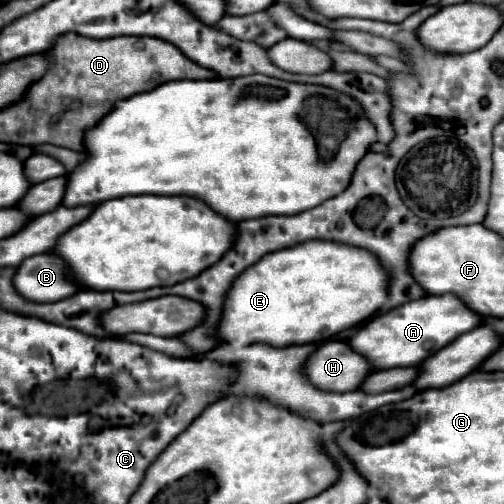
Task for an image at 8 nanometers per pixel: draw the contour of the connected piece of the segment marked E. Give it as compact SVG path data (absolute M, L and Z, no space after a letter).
M310 240L308 244L298 244L296 248L272 252L256 262L254 268L248 268L242 276L238 276L230 288L220 324L220 340L226 344L266 342L270 346L322 342L376 314L388 296L388 286L390 274L384 270L378 256L366 252L364 248Z

